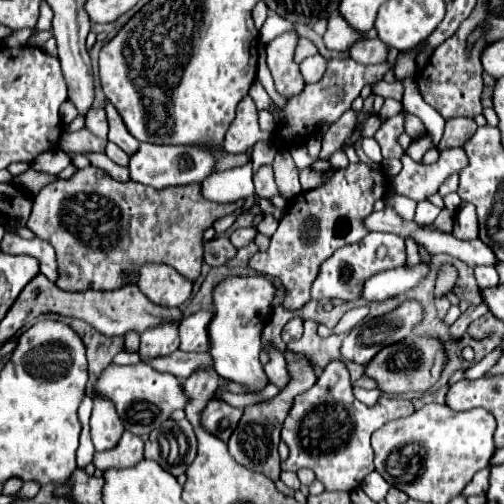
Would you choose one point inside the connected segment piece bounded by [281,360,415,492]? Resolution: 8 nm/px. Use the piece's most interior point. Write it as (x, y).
(328, 430)

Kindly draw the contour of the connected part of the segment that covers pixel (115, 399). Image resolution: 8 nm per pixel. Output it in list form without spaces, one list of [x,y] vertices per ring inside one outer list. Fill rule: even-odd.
[[[141,362],[137,366],[117,366],[117,364],[107,366],[103,370],[103,374],[99,376],[97,384],[93,386],[93,398],[97,398],[97,396],[111,400],[115,404],[115,410],[117,410],[125,430],[129,430],[131,434],[137,434],[137,436],[151,434],[157,426],[161,426],[161,422],[165,422],[169,418],[169,414],[173,410],[183,408],[187,402],[185,392],[181,390],[179,378],[173,378],[173,374],[157,372],[145,362]]]

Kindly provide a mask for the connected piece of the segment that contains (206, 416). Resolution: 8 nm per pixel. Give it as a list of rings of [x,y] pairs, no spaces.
[[[209,400],[209,404],[205,406],[205,410],[201,414],[201,422],[211,434],[215,434],[223,442],[227,442],[229,436],[233,434],[233,430],[237,428],[241,416],[243,416],[243,410],[233,408],[221,400]]]

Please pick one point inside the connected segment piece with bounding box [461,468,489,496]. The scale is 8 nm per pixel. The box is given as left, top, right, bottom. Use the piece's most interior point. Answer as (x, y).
(479, 485)

